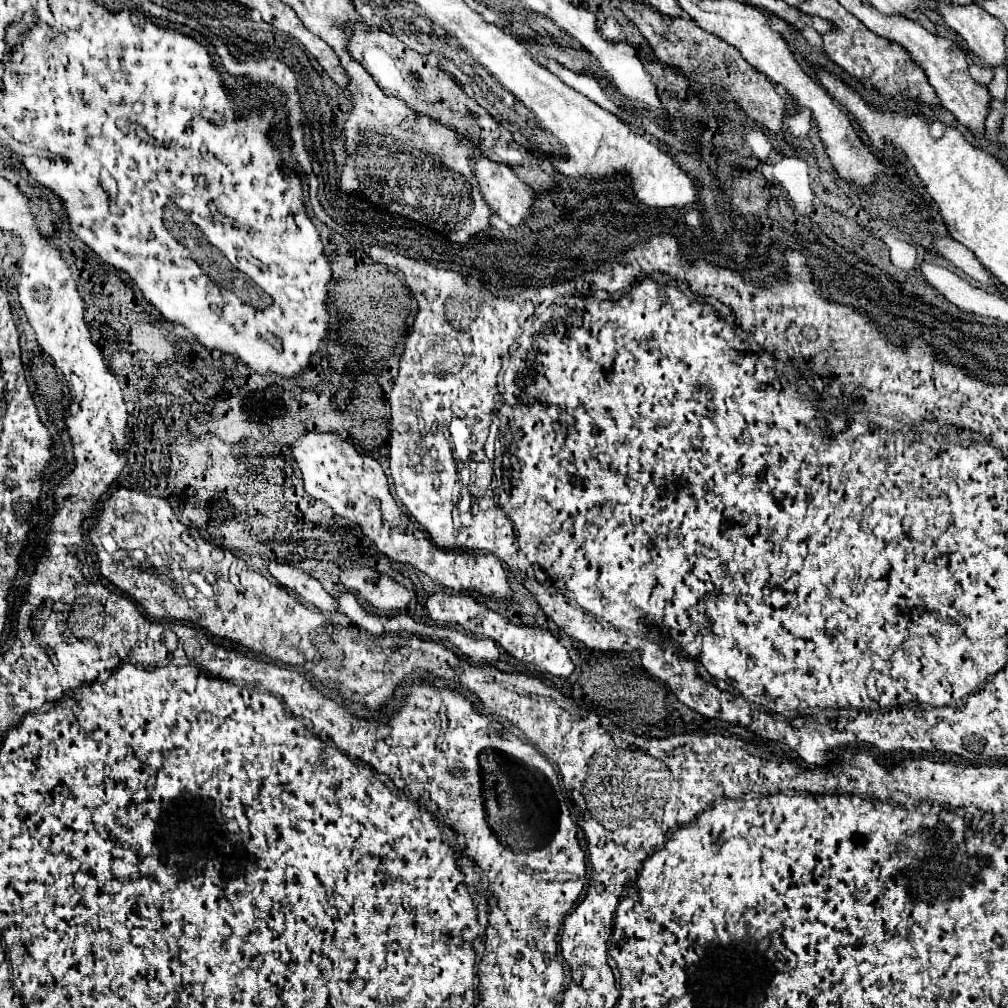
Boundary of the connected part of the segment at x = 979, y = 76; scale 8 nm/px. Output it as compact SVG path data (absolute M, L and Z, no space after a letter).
M971 65L969 67L969 73L971 73L971 77L975 81L979 81L983 85L987 85L993 79L993 69L987 69L985 65Z

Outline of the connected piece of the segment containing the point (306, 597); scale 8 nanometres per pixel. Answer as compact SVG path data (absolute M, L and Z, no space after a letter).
M269 561L269 573L283 587L293 591L295 595L301 595L305 603L311 603L321 611L337 611L337 601L321 587L321 583L311 575L307 575L305 571L297 569L295 565Z

